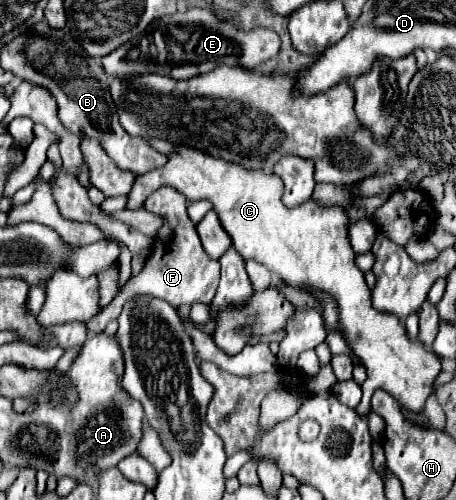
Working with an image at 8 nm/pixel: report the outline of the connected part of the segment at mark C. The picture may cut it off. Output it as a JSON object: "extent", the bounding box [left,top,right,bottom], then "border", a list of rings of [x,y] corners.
{"extent":[127,143,440,417],"border":[[[174,143],[174,151],[166,157],[168,161],[164,167],[136,177],[127,209],[143,206],[150,193],[162,185],[178,189],[188,201],[210,201],[224,229],[230,233],[236,251],[244,259],[256,259],[290,287],[326,291],[336,301],[338,325],[352,353],[368,373],[368,379],[362,383],[362,399],[356,412],[362,417],[368,415],[372,393],[376,389],[386,389],[404,409],[420,413],[426,397],[432,393],[434,377],[440,373],[440,357],[434,351],[426,351],[418,339],[408,337],[404,323],[396,315],[372,307],[364,273],[354,265],[354,249],[348,239],[350,219],[346,211],[340,205],[320,205],[314,199],[304,205],[286,207],[282,203],[284,185],[274,173],[246,169],[190,145]]]}

